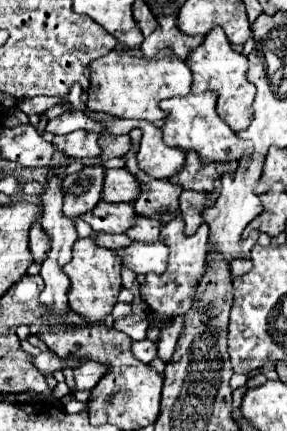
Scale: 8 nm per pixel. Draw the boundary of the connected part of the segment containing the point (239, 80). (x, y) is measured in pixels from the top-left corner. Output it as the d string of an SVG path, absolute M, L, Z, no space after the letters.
M215 27L211 33L205 35L205 41L193 49L187 57L187 67L193 71L193 93L203 93L207 89L213 89L219 93L217 99L217 115L233 129L245 129L251 119L251 103L255 97L255 85L247 81L247 71L245 65L249 65L249 59L243 53L235 53L231 49L231 43L227 41L223 29Z

